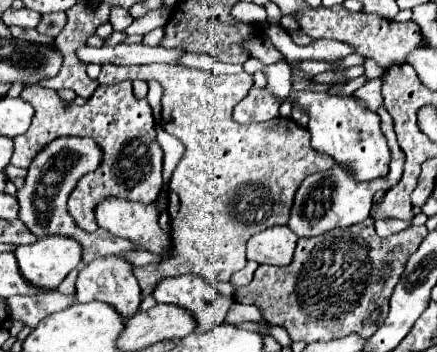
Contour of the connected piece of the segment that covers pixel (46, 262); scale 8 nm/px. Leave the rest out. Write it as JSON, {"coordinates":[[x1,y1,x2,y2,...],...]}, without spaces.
{"coordinates":[[60,234,18,246,16,260,22,276,38,288,58,288,70,270,82,262,82,244]]}

